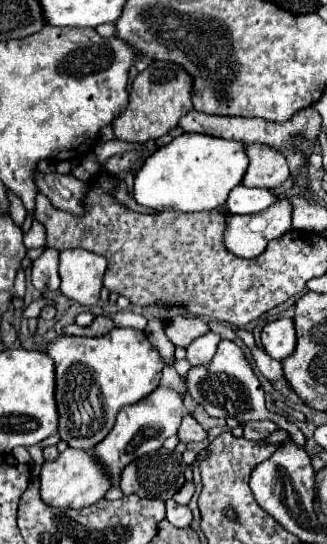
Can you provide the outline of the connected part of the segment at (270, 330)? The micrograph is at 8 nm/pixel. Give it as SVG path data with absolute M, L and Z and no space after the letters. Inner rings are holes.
M279 318L269 322L261 332L261 344L265 352L275 358L283 360L293 354L295 350L295 326L291 318Z

